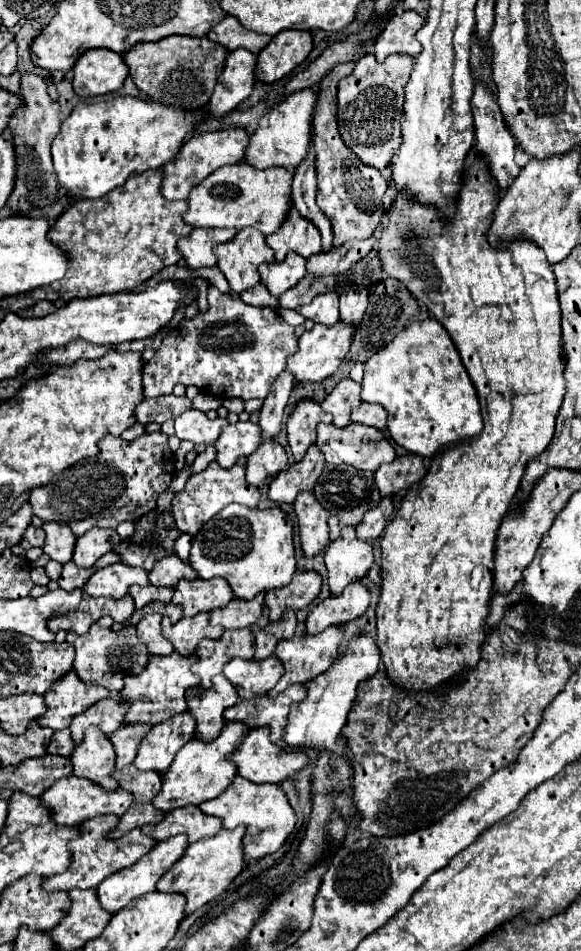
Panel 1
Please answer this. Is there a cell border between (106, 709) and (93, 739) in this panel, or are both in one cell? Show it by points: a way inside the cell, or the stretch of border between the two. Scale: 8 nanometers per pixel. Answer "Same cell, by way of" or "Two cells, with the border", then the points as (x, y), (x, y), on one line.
Two cells, with the border (76, 745), (82, 742), (84, 731), (88, 727), (98, 727), (98, 729), (102, 731), (102, 733), (105, 733), (108, 737), (110, 737)

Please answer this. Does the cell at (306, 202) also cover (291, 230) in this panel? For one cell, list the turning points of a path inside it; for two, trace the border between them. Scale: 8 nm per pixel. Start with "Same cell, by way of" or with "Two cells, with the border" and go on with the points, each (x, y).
Two cells, with the border (293, 206), (296, 207), (296, 209), (304, 217), (307, 217), (315, 225), (315, 228), (319, 229), (322, 244), (321, 250)

